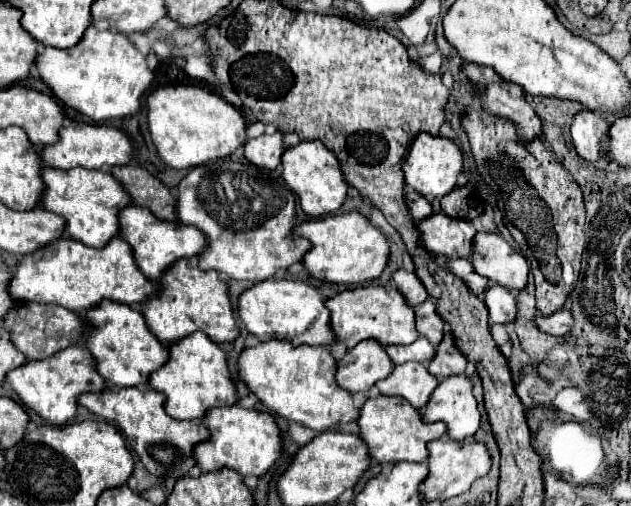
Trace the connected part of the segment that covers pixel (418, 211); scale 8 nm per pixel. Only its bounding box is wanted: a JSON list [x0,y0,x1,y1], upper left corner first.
[406,189,432,221]

